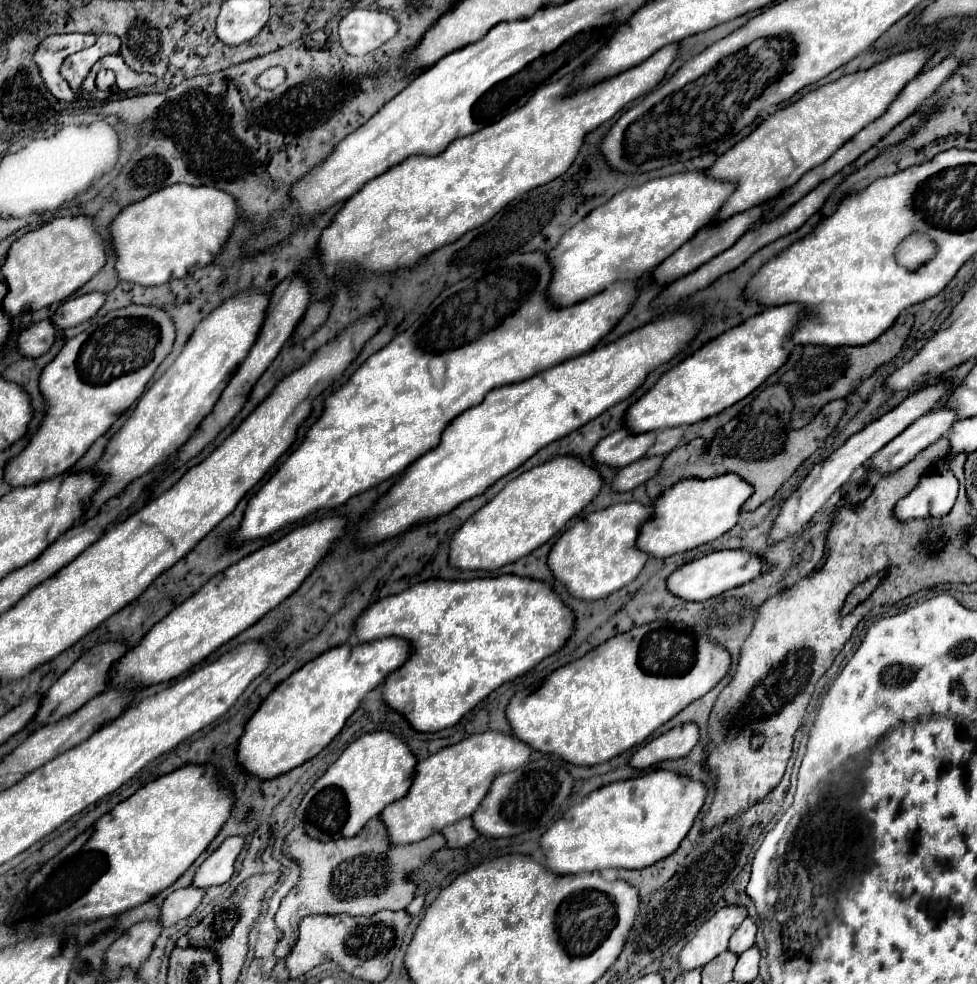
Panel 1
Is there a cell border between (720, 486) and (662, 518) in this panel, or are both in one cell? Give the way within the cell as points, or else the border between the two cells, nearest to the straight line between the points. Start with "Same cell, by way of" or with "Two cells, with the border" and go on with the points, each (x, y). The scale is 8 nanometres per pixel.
Same cell, by way of (692, 512)

